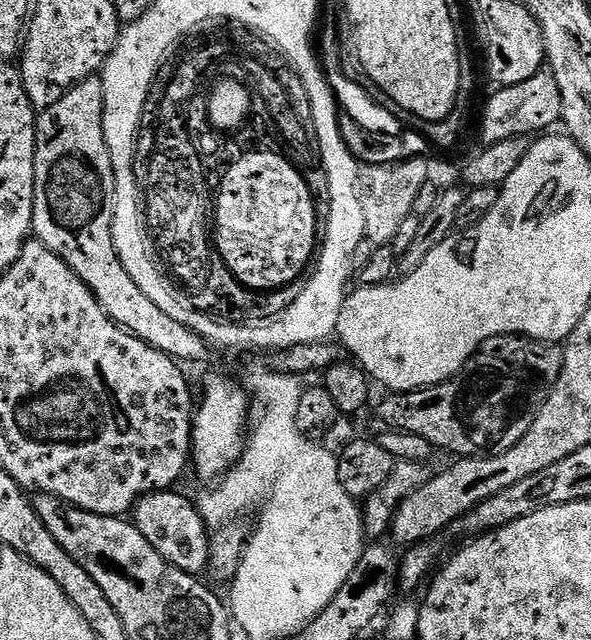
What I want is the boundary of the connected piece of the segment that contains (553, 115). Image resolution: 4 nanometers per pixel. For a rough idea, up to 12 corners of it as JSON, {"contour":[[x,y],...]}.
{"contour":[[553,71],[503,86],[485,106],[485,146],[537,136],[563,118]]}

